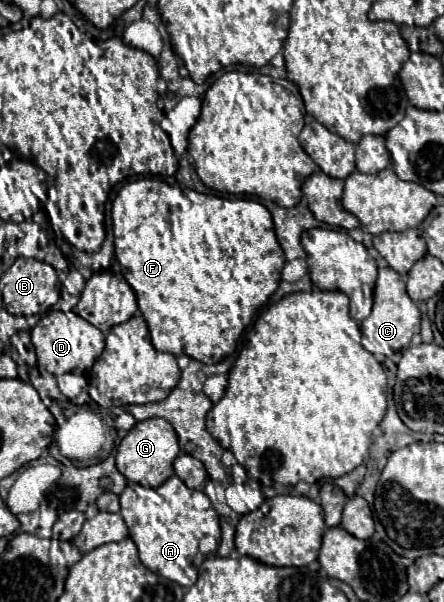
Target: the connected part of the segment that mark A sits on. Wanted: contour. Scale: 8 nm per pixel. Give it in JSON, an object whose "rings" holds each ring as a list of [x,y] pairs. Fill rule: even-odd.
{"rings":[[[171,476],[159,488],[143,488],[141,484],[129,482],[119,498],[121,516],[133,542],[137,544],[143,566],[181,586],[193,586],[197,570],[205,560],[205,554],[199,552],[199,540],[203,536],[221,536],[220,517],[213,510],[207,494],[191,490],[183,484],[183,480]]]}

